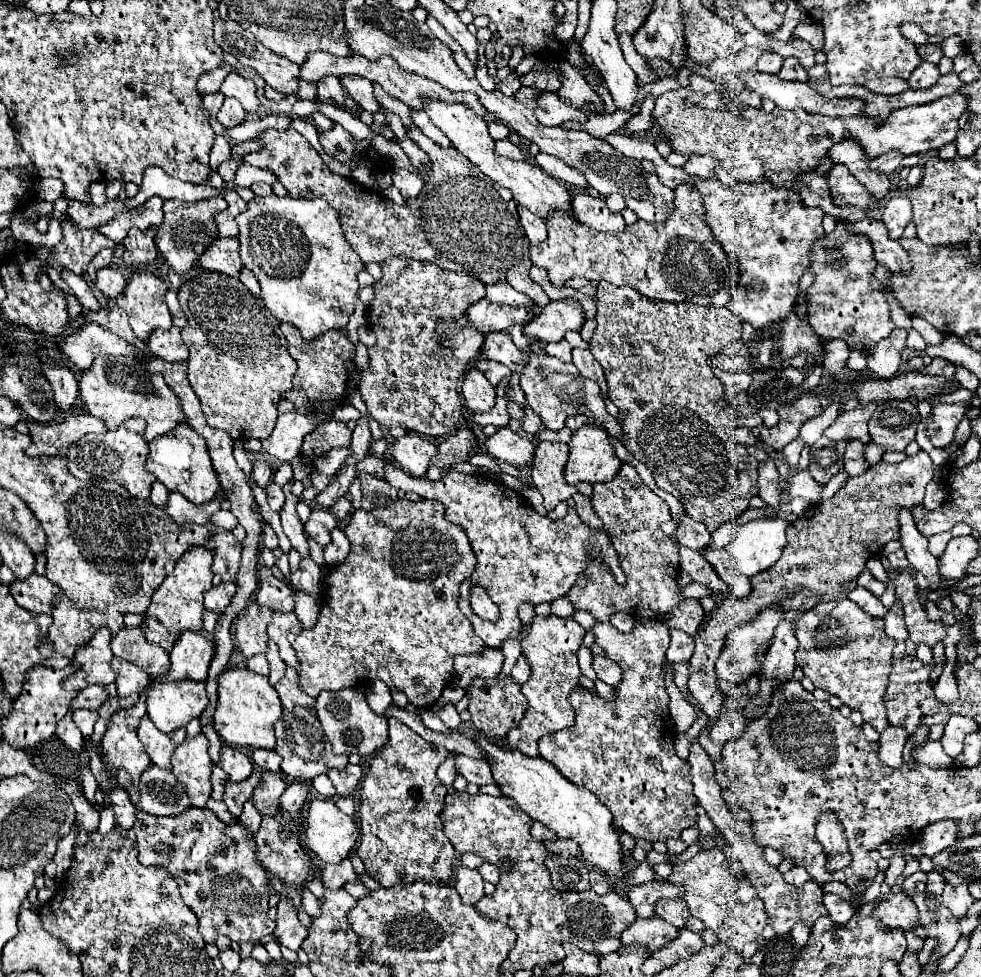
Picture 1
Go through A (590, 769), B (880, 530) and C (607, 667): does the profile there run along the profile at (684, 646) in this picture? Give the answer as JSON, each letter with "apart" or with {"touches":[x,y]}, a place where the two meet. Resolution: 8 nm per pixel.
{"A":{"touches":[669,644]},"B":{"touches":[694,648]},"C":"apart"}

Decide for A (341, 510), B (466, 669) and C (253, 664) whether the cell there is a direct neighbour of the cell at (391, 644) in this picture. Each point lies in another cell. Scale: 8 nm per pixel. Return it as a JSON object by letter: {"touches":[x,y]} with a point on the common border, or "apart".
{"A":{"touches":[348,515]},"B":{"touches":[464,655]},"C":"apart"}

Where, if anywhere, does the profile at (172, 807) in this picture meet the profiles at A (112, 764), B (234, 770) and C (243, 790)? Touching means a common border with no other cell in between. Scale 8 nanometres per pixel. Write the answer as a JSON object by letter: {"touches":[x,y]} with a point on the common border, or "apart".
{"A":{"touches":[139,783]},"B":"apart","C":"apart"}

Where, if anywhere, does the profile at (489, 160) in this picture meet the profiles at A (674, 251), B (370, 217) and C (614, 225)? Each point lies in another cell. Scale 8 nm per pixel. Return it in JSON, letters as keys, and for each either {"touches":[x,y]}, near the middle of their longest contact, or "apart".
{"A":{"touches":[564,213]},"B":{"touches":[486,175]},"C":{"touches":[573,209]}}

